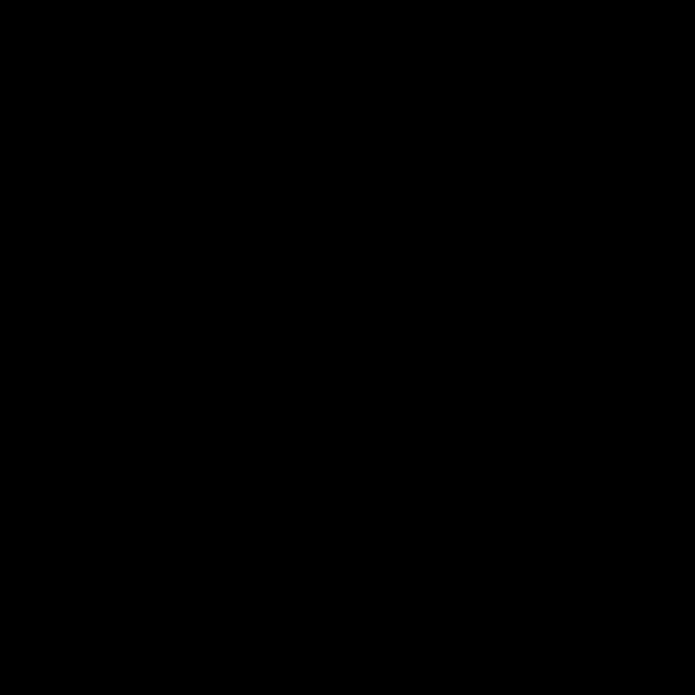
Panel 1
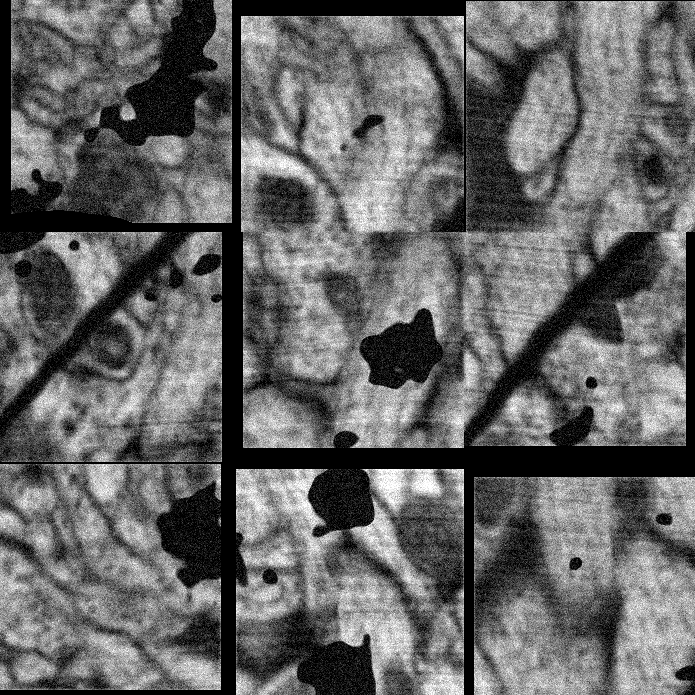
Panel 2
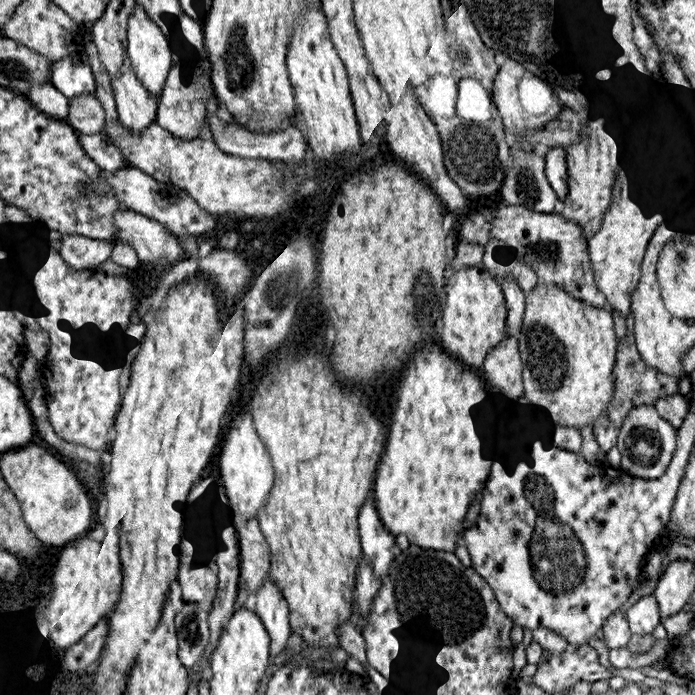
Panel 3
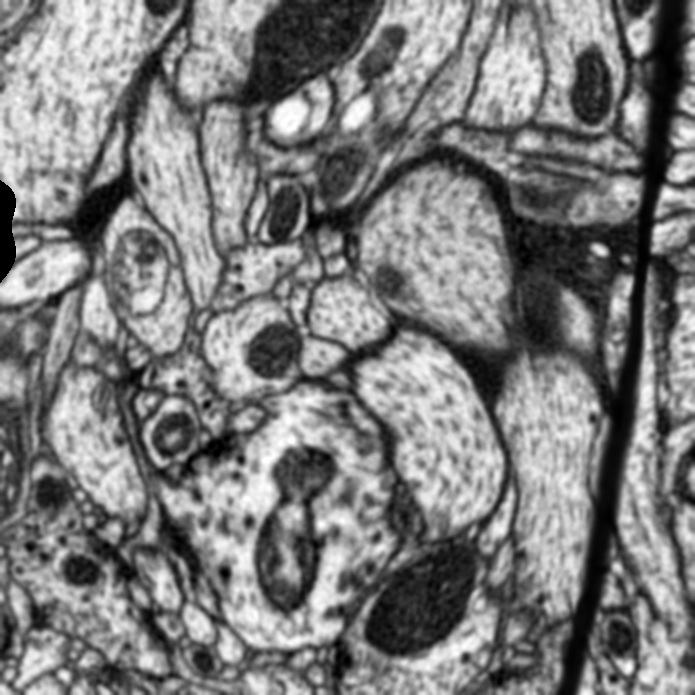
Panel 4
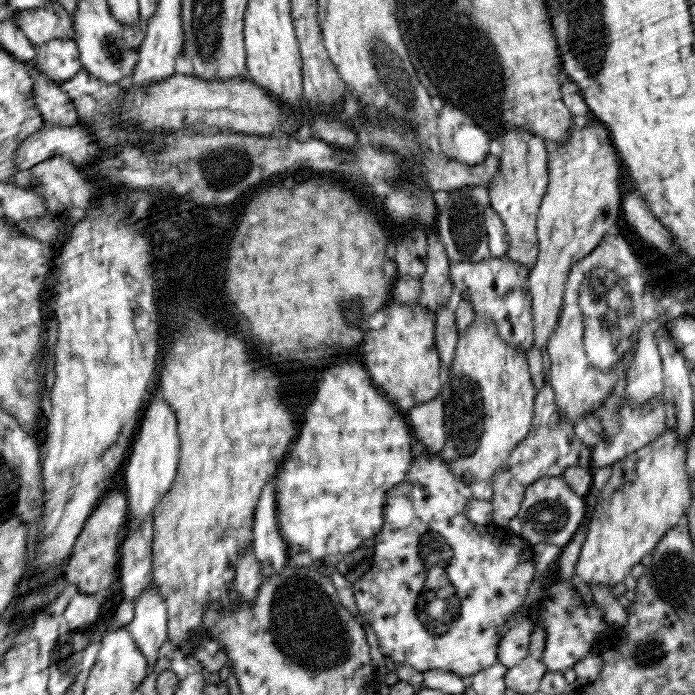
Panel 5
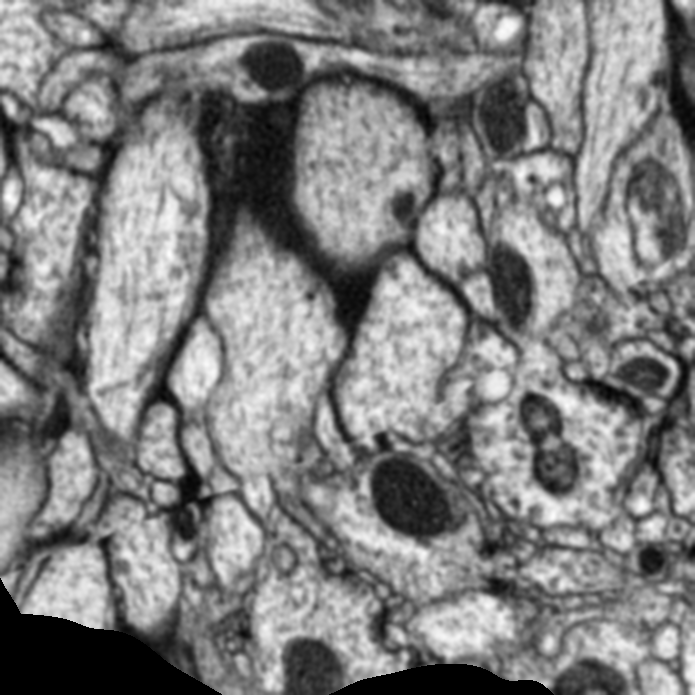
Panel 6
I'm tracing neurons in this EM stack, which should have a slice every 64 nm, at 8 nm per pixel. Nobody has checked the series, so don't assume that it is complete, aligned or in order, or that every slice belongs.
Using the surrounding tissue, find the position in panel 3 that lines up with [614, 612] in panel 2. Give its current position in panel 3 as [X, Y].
[395, 401]

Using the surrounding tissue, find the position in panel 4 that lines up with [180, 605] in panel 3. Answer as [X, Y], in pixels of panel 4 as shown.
[624, 616]

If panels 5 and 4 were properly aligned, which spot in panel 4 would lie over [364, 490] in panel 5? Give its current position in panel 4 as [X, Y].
[433, 435]

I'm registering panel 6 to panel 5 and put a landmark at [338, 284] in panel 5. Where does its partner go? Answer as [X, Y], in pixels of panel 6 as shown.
[394, 187]

